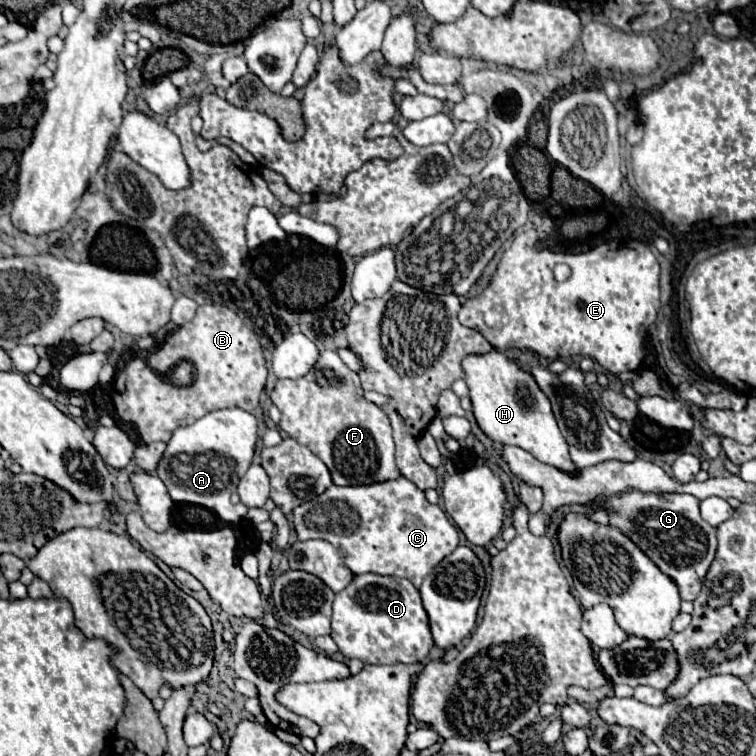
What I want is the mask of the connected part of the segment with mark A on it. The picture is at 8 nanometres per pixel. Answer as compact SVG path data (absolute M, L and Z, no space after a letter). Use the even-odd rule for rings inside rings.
M237 407L211 411L193 425L181 427L173 433L171 441L167 443L167 451L159 461L157 475L167 485L173 501L207 507L215 511L223 521L239 523L245 515L237 513L229 501L229 495L237 489L237 481L247 473L251 465L257 439L257 419L249 411ZM227 459L231 465L223 465Z

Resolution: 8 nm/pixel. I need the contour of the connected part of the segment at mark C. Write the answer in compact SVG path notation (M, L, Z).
M405 475L399 479L389 479L373 485L331 485L325 493L313 497L311 501L301 503L293 509L293 525L299 541L323 539L329 541L343 557L345 565L355 573L377 573L391 577L405 577L415 587L423 583L423 579L433 571L433 567L445 559L459 545L459 533L455 525L447 519L445 511L439 505L433 505L425 499L425 493L413 485Z

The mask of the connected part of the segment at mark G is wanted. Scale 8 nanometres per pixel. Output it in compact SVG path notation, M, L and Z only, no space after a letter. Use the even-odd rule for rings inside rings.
M623 493L621 497L611 497L607 501L593 501L599 507L615 507L619 513L611 515L611 525L623 529L651 559L653 563L667 573L681 591L681 599L695 601L705 573L713 563L717 553L717 529L709 525L699 515L699 499L693 495L653 495L653 493Z

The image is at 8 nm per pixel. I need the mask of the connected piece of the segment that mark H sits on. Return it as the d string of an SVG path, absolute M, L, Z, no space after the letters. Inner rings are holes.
M495 349L485 355L465 357L463 371L475 419L487 437L503 445L517 445L531 453L537 461L553 465L563 473L577 475L577 465L573 465L569 457L569 447L557 427L551 403L527 371Z

